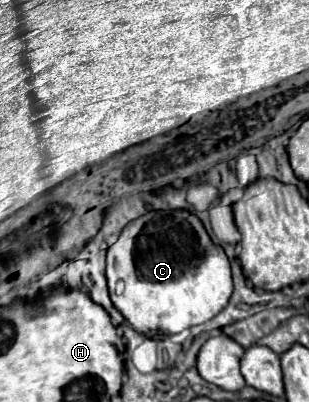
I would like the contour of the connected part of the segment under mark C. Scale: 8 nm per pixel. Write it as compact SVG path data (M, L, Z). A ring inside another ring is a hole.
M173 209L173 211L147 211L141 217L129 221L121 231L119 239L107 249L107 285L113 305L121 311L121 315L129 321L129 325L139 333L153 335L173 335L189 329L193 325L201 325L213 319L229 301L233 293L231 267L229 259L221 245L215 245L207 235L201 219L189 209ZM117 281L125 283L123 293L115 293Z

